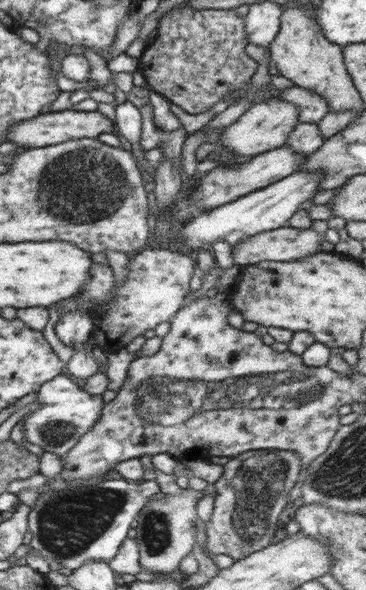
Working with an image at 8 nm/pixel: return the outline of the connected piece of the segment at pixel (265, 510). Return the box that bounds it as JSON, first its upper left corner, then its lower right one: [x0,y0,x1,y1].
[204,450,300,561]

